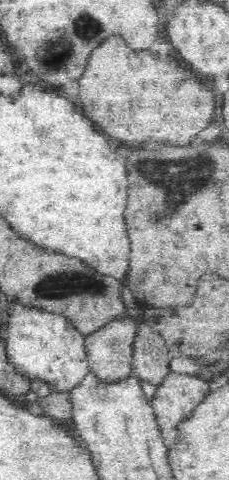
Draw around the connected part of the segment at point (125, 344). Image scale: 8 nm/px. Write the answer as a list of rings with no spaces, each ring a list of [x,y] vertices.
[[[125,305],[126,309],[114,321],[107,322],[101,330],[86,336],[86,350],[90,371],[97,374],[101,381],[121,381],[132,373],[134,343],[138,337],[144,317],[144,306]]]

